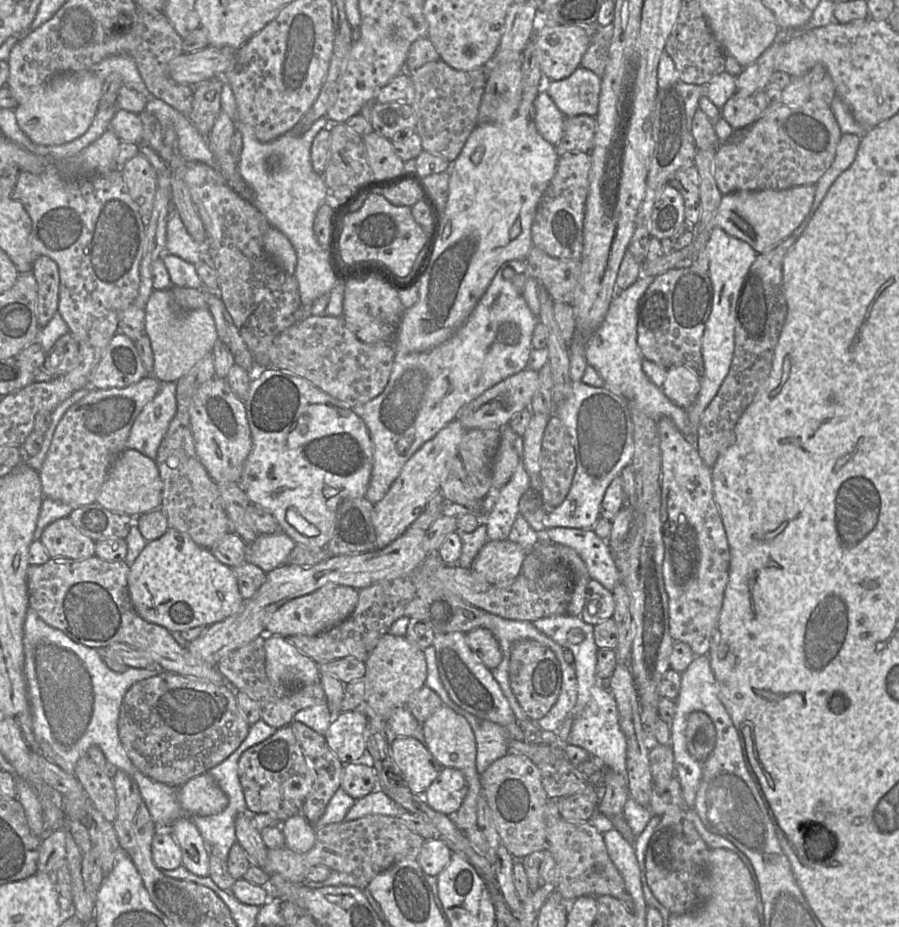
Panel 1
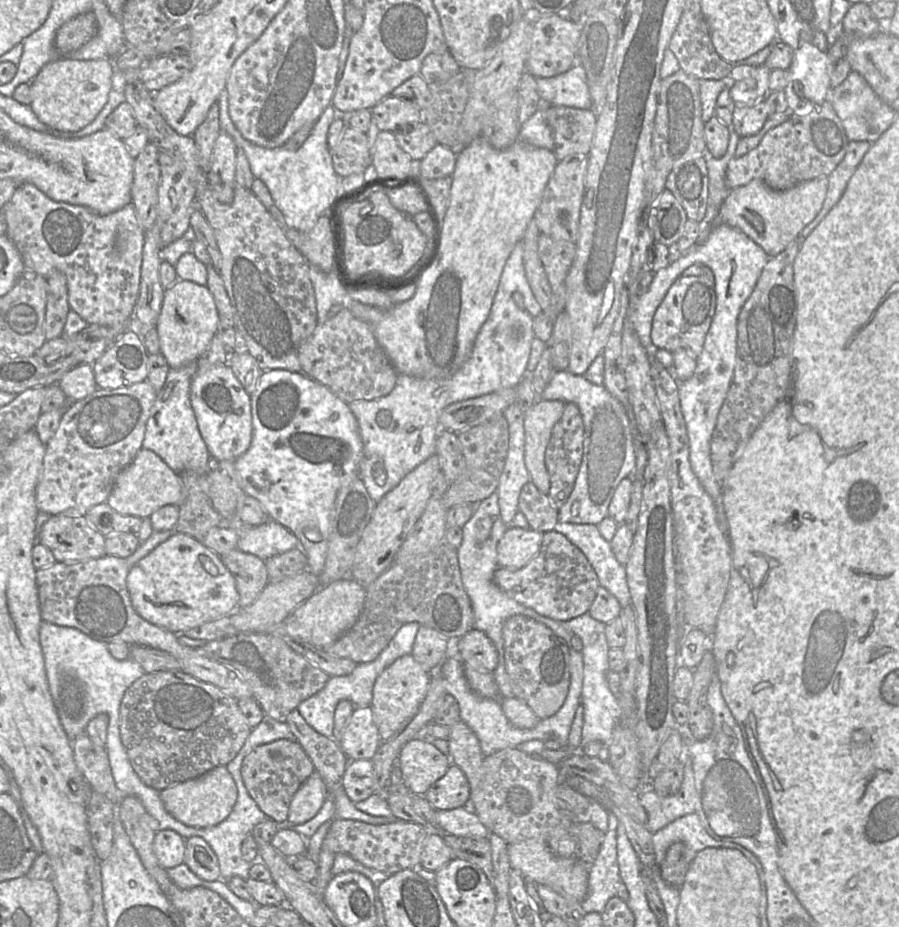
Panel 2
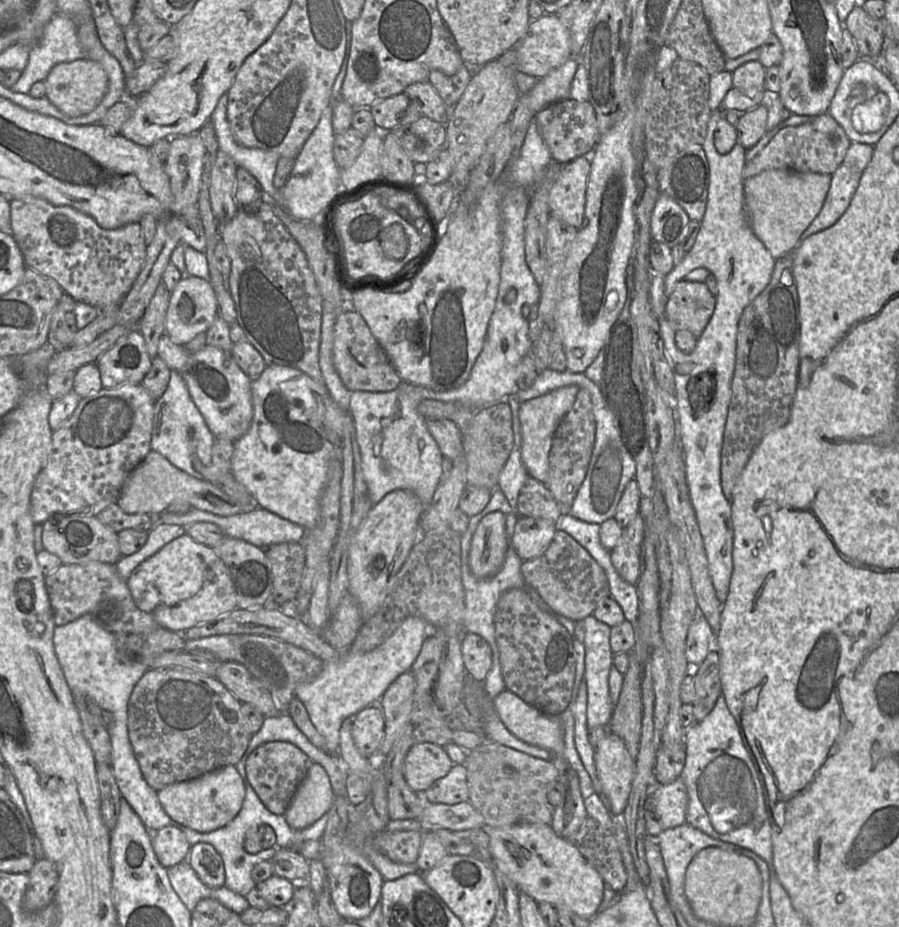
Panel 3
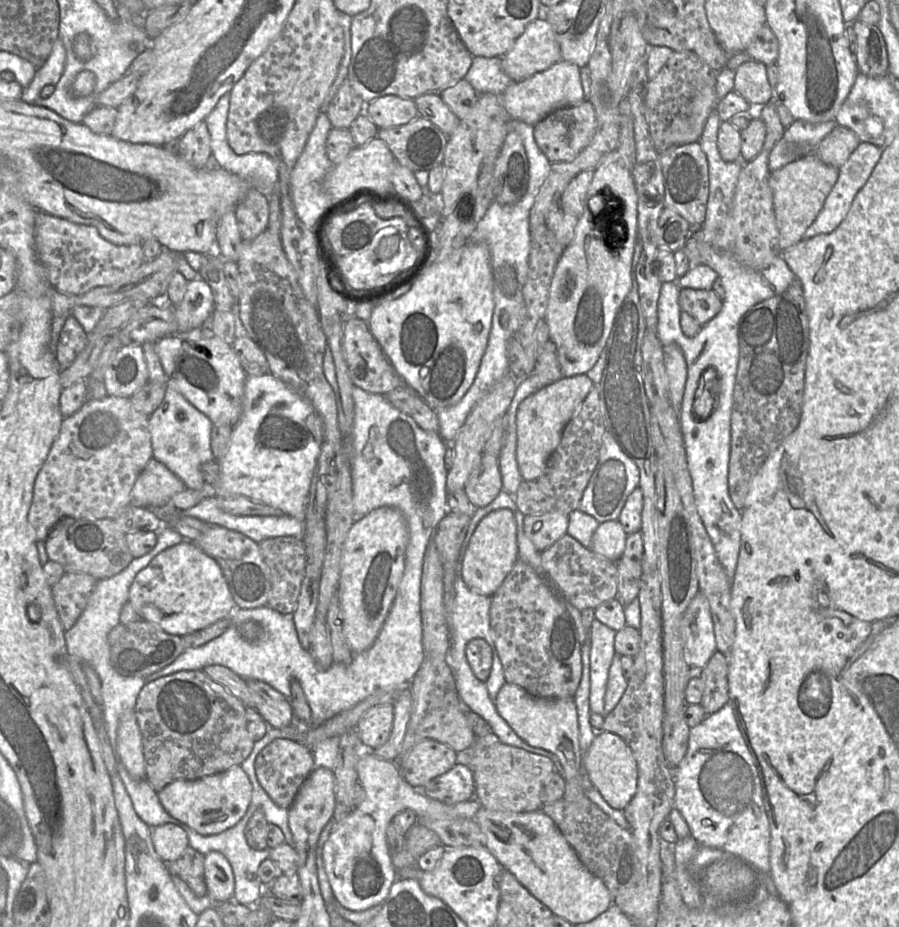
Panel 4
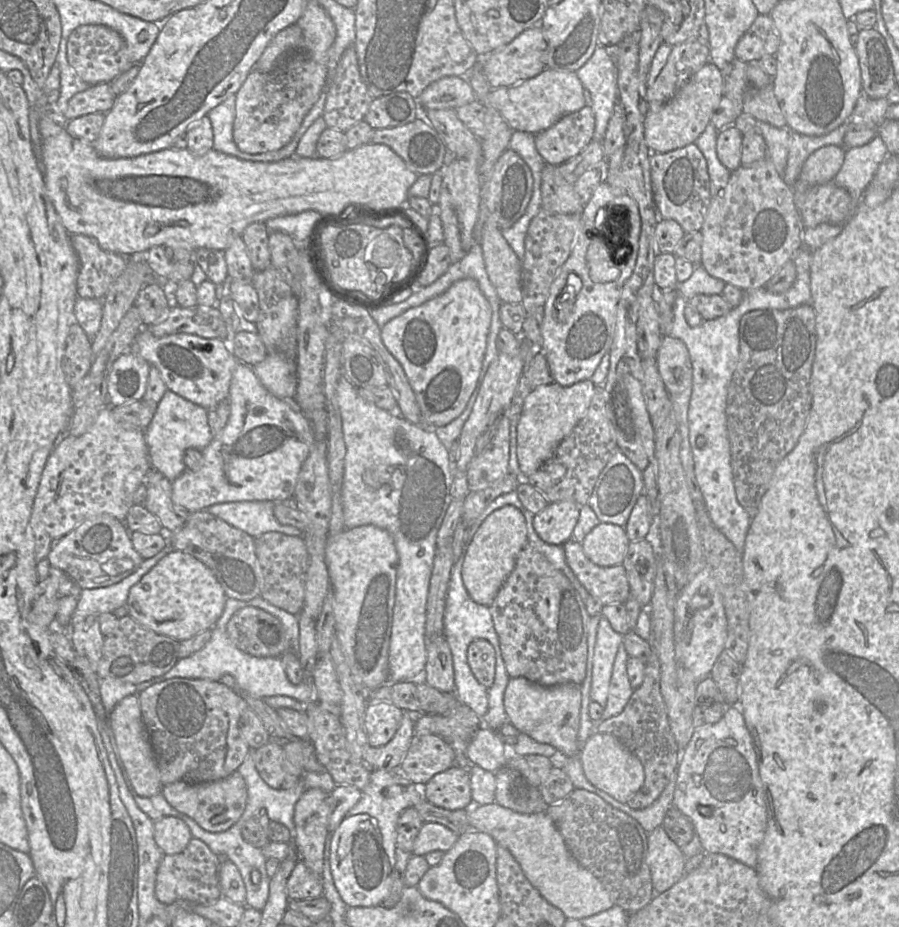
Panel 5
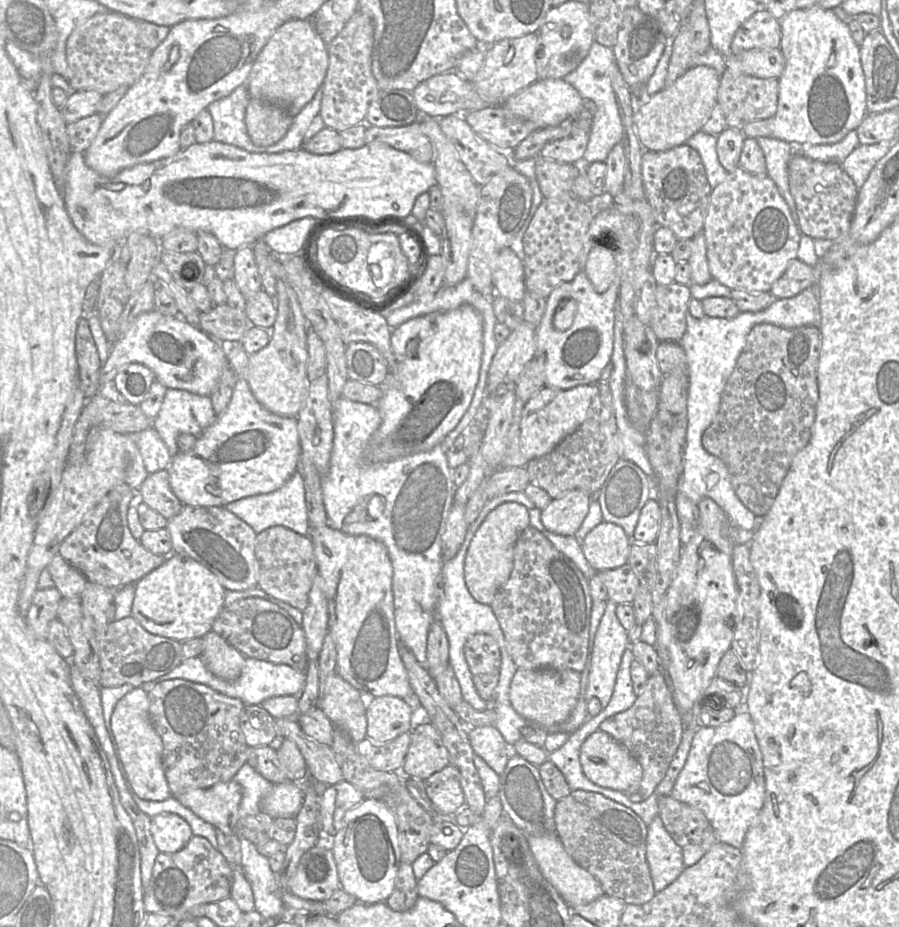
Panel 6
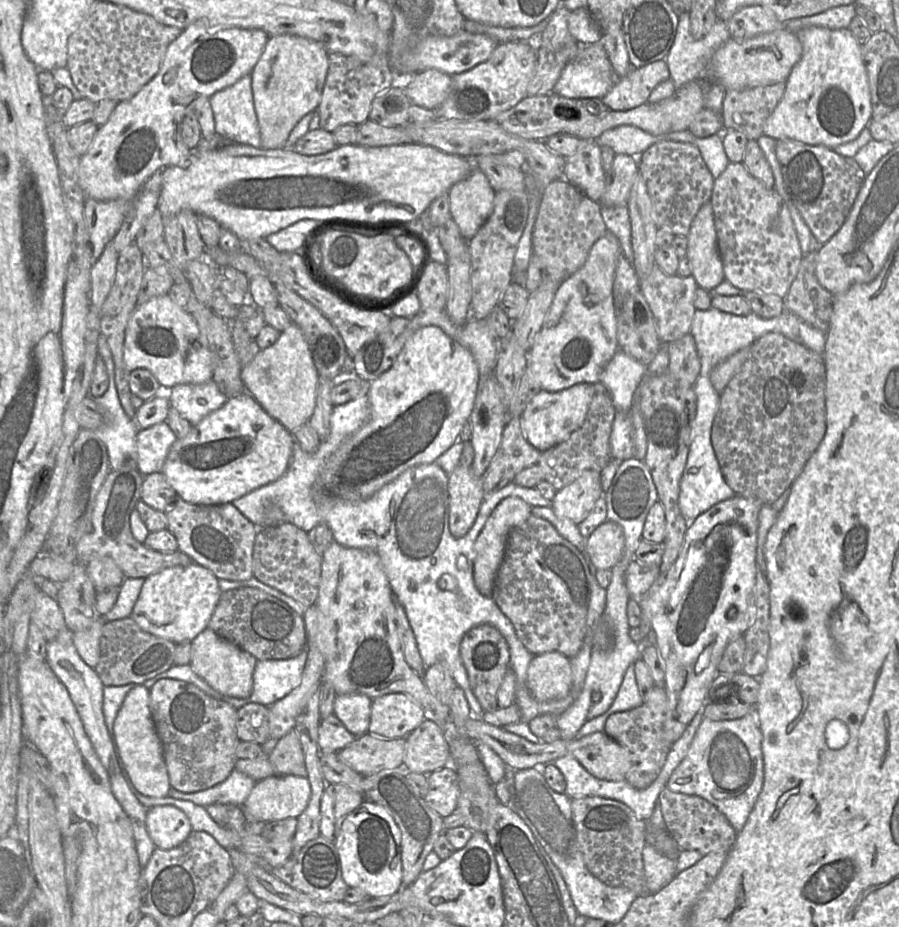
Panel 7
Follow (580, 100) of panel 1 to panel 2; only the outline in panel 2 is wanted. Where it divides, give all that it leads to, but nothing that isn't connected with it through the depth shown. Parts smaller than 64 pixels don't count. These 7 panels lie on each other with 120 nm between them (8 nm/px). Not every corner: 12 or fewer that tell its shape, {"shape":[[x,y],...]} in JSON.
{"shape":[[581,65],[537,77],[546,105],[593,109]]}

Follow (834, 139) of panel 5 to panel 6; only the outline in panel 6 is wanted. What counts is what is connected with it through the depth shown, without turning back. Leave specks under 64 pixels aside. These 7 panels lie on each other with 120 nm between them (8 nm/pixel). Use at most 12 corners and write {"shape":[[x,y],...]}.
{"shape":[[856,130],[837,143],[803,144],[812,160],[842,163],[859,144]]}

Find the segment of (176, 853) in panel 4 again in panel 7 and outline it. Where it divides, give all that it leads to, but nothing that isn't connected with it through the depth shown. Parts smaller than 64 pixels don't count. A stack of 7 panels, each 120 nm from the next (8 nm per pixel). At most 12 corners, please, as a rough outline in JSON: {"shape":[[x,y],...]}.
{"shape":[[173,805],[148,809],[147,832],[169,850],[192,832],[187,815]]}

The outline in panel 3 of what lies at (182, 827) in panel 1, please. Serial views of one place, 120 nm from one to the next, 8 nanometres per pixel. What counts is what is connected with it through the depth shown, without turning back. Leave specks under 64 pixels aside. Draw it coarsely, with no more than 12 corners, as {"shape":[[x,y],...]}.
{"shape":[[209,843],[190,849],[188,863],[211,888],[225,885],[221,855]]}

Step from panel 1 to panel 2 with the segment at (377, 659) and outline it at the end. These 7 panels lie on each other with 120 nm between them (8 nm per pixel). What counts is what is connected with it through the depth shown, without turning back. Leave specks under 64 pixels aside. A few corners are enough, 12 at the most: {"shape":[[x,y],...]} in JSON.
{"shape":[[407,654],[377,677],[370,707],[381,741],[423,701],[431,674]]}

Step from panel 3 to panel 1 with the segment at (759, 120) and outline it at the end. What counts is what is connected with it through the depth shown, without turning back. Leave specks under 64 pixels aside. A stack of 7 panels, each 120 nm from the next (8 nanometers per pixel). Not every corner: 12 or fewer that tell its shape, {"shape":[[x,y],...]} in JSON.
{"shape":[[765,90],[734,94],[721,109],[733,129],[750,127],[767,110]]}

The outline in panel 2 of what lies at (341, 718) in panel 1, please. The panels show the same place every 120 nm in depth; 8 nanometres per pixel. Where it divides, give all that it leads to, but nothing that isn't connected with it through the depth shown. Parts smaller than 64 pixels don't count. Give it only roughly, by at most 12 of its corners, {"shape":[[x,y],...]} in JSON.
{"shape":[[370,706],[355,708],[339,746],[372,759],[381,739]]}

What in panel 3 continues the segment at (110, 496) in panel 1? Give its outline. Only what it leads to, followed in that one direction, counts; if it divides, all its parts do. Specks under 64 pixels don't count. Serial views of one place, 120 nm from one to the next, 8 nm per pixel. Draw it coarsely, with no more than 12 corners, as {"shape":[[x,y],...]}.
{"shape":[[151,449],[116,504],[160,514],[173,503],[219,516],[245,512],[215,484]]}

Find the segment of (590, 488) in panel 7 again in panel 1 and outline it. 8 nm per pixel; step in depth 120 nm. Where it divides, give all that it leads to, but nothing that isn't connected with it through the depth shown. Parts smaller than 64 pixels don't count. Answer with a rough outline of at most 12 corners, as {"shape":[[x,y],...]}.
{"shape":[[508,539],[487,541],[470,569],[512,583],[527,553]]}

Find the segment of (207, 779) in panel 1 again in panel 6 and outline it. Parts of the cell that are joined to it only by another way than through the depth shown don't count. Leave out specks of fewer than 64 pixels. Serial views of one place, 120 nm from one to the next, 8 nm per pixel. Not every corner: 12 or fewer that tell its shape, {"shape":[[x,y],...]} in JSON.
{"shape":[[235,780],[172,796],[225,835],[236,834]]}

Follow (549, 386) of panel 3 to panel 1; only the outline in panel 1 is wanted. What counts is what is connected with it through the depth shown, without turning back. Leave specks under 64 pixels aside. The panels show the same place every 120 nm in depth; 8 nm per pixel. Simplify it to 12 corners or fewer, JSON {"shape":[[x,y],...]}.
{"shape":[[572,382],[555,407],[576,453],[545,528],[593,528],[631,465],[628,401]]}

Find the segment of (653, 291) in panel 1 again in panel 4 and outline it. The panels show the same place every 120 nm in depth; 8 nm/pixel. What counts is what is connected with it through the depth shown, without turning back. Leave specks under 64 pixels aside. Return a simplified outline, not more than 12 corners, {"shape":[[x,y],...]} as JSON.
{"shape":[[681,288],[681,311],[701,326],[722,308],[712,289]]}

